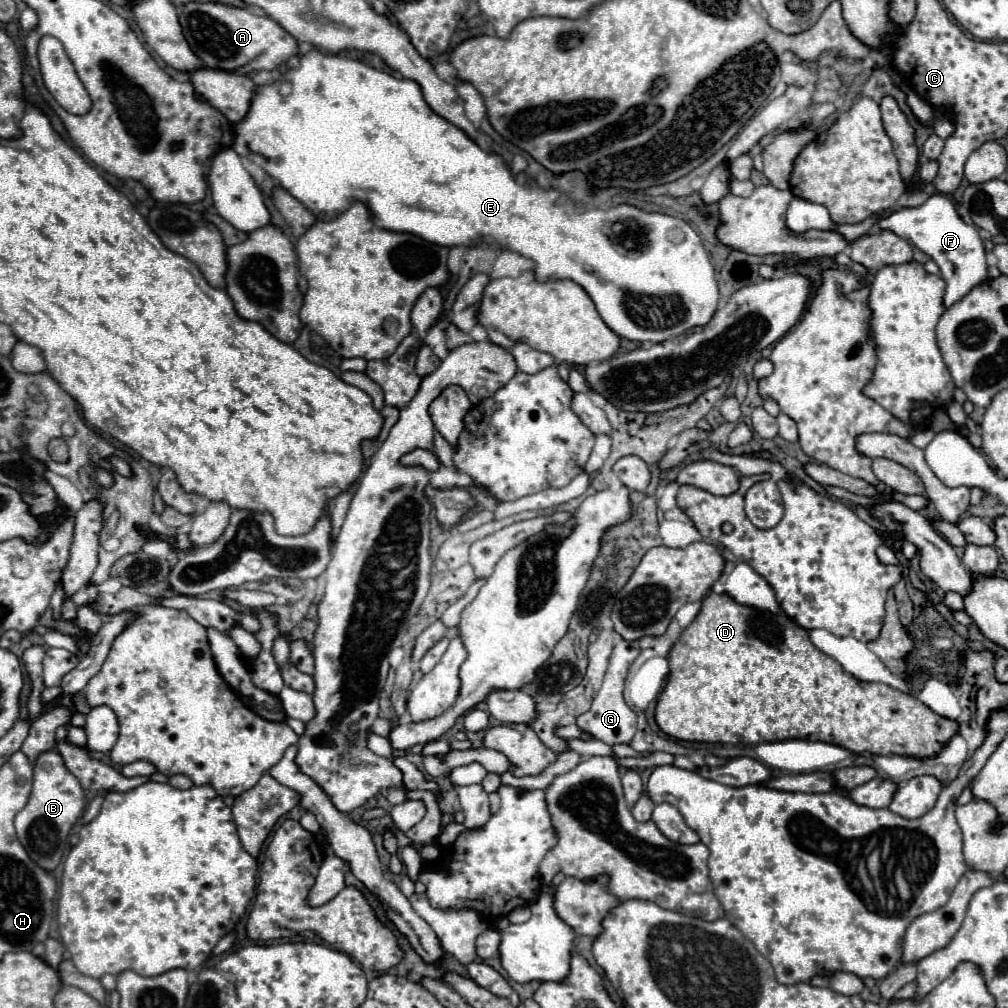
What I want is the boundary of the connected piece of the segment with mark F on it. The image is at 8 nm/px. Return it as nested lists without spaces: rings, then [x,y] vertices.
[[[933,194],[921,206],[901,208],[885,218],[879,218],[877,226],[881,230],[895,232],[897,236],[909,240],[921,252],[925,252],[927,256],[931,256],[935,260],[935,264],[941,270],[941,278],[947,284],[945,298],[943,298],[945,306],[951,306],[951,302],[959,302],[959,298],[963,298],[963,294],[967,294],[971,288],[975,288],[979,282],[983,282],[987,278],[985,248],[979,238],[979,232],[975,226],[965,224],[961,220],[953,202],[945,194]]]

